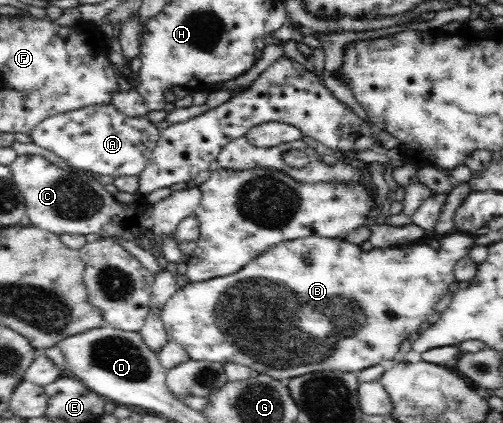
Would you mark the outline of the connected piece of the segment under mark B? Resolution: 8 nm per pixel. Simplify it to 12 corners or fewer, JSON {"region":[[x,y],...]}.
{"region":[[309,237],[187,283],[193,361],[284,382],[399,357],[477,237]]}

